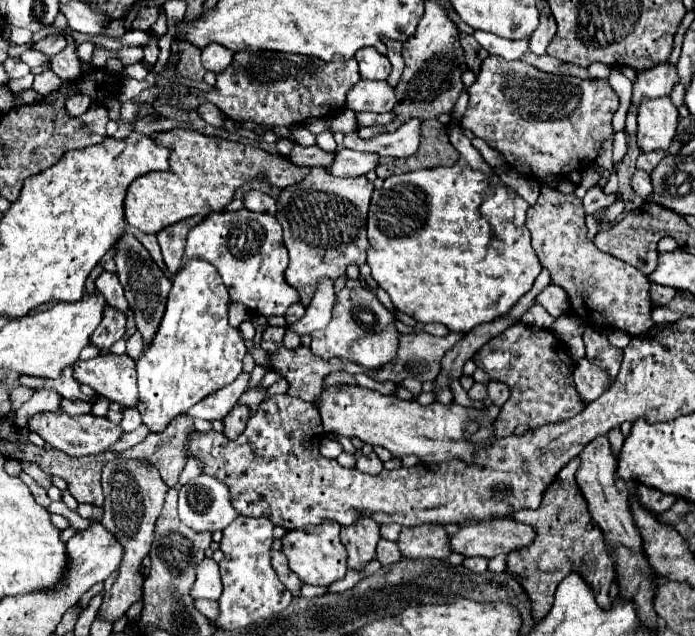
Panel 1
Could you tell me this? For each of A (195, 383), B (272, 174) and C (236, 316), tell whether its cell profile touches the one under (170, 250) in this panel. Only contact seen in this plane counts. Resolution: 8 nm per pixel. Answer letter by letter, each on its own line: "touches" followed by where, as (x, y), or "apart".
A: touches (177, 270)
B: touches (180, 220)
C: apart

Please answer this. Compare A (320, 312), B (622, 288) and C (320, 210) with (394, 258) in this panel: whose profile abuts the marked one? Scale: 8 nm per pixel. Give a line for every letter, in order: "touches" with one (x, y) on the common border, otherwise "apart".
A: apart
B: touches (530, 238)
C: touches (366, 226)

